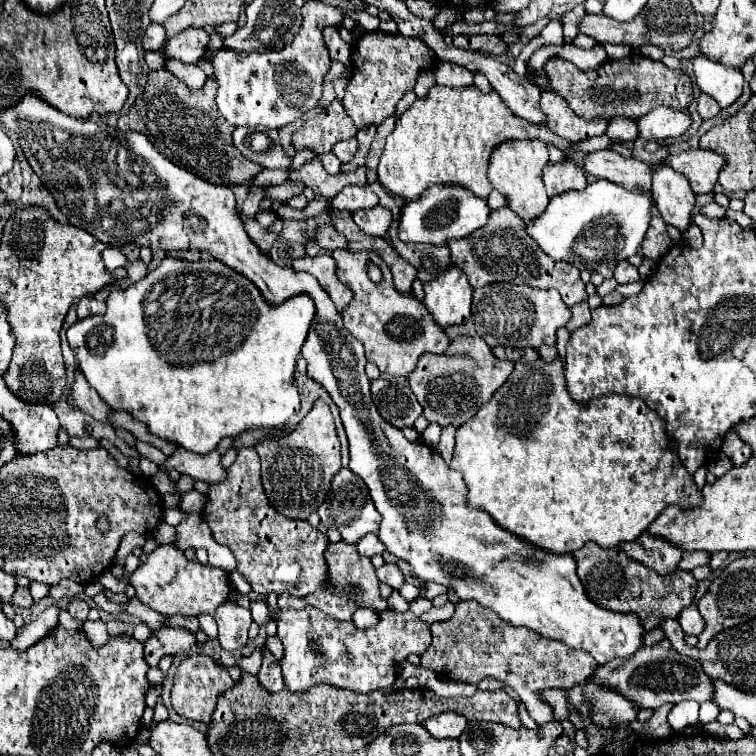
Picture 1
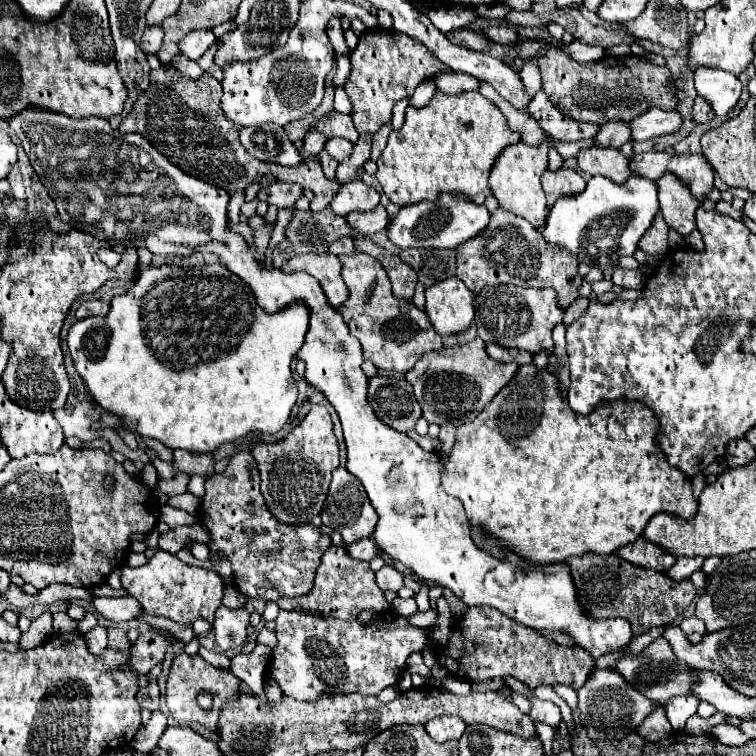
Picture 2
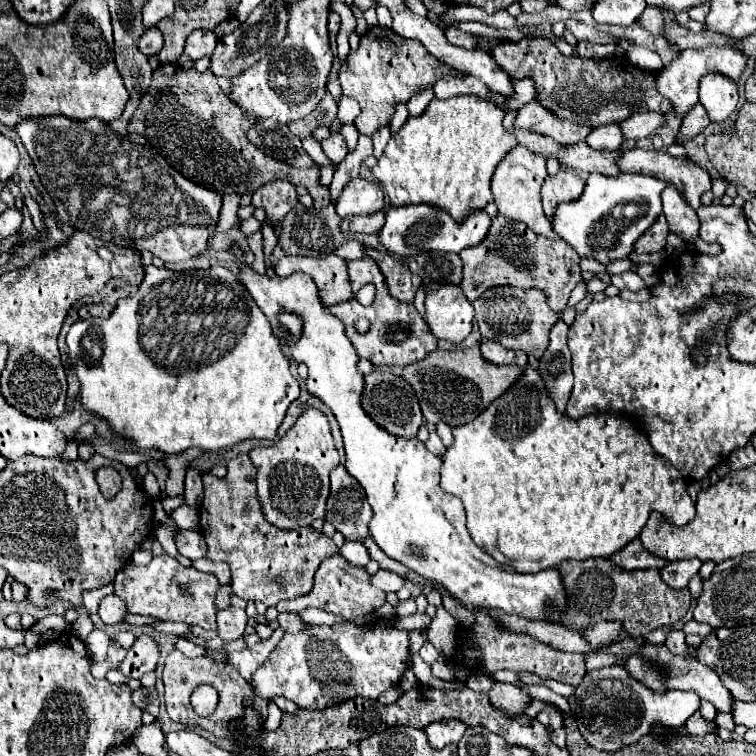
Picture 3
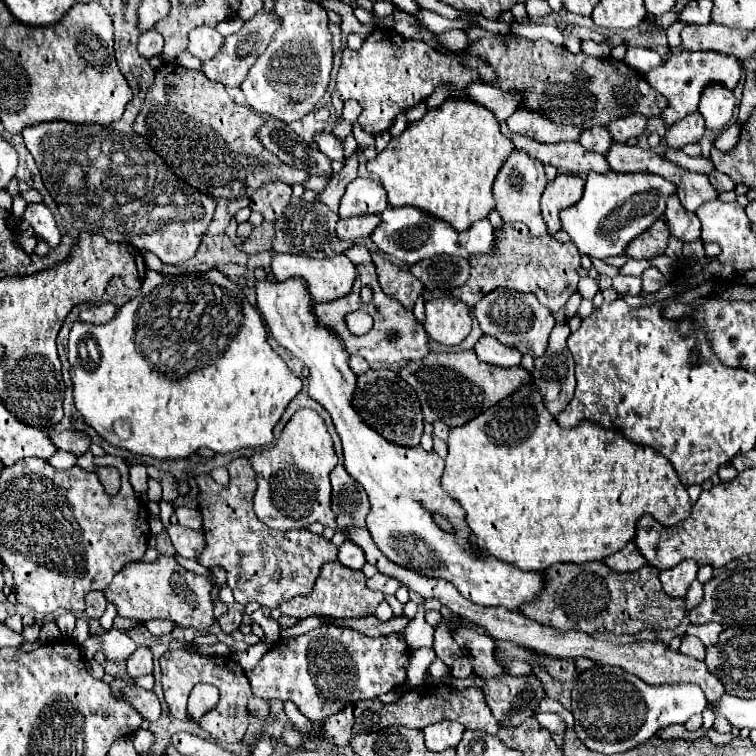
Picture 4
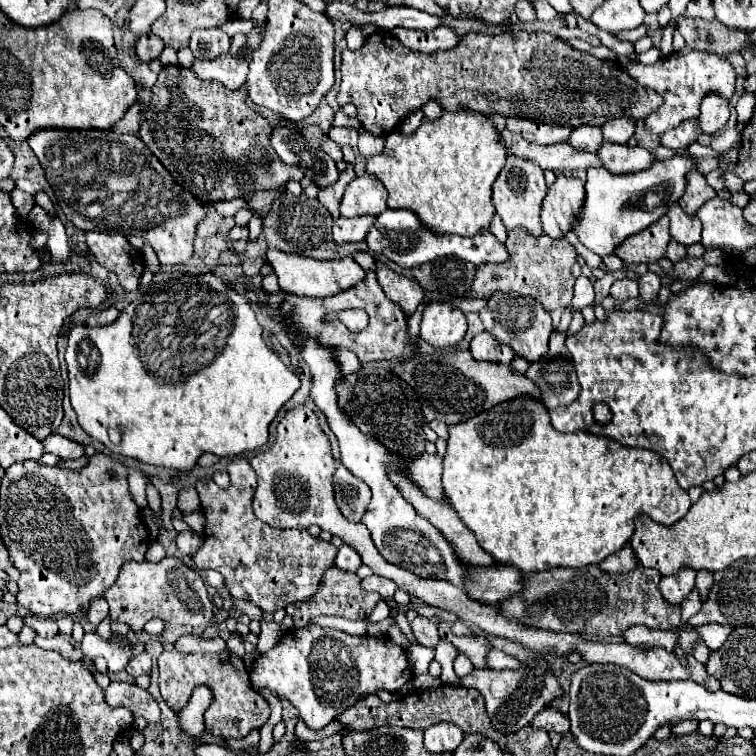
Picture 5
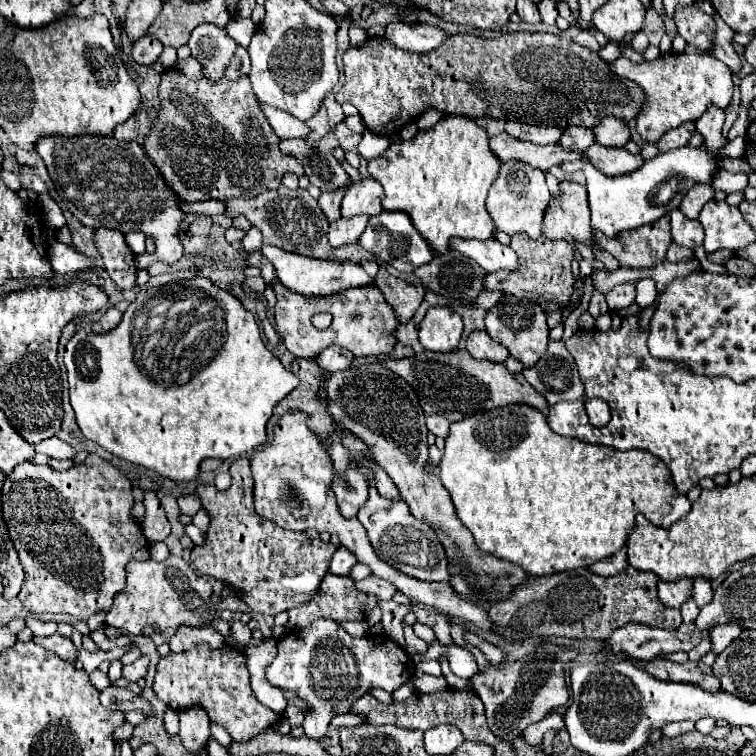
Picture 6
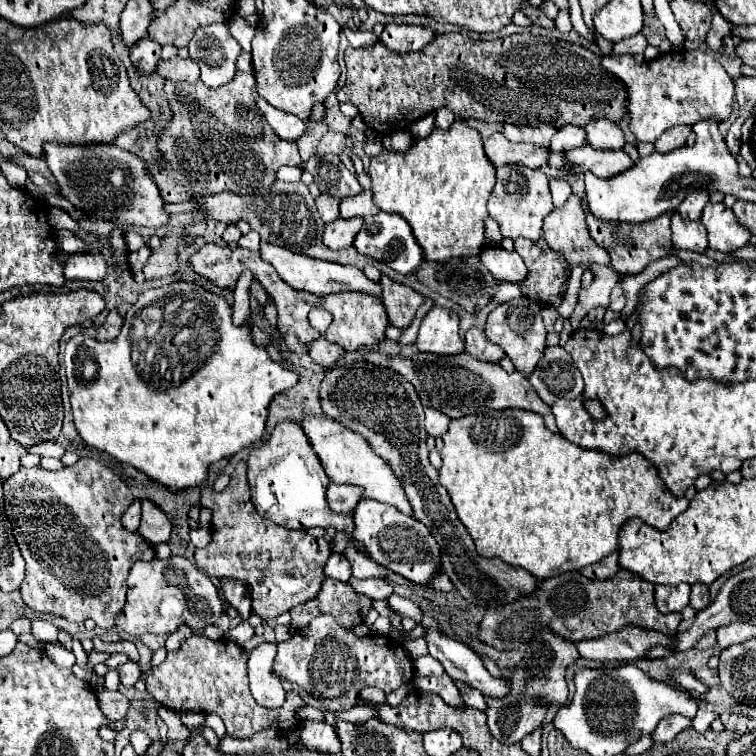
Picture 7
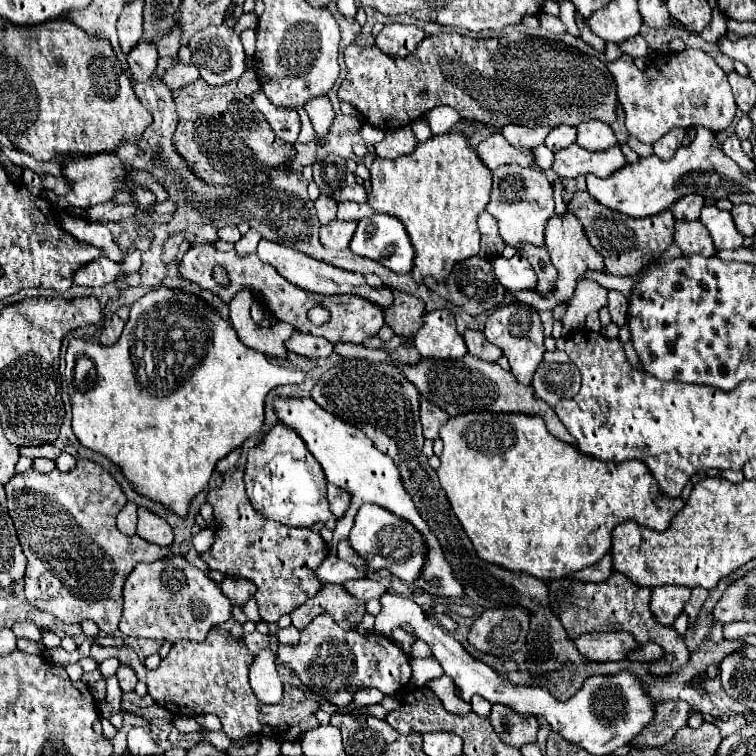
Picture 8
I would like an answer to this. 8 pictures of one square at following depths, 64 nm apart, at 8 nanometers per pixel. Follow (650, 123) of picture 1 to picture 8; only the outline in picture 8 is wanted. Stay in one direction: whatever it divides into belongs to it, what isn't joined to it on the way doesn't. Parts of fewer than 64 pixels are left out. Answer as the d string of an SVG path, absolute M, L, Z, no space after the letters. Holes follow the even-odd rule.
M600 120L582 122L576 128L578 128L576 144L586 150L608 150L608 148L612 148L612 144L618 144L612 126L600 122Z

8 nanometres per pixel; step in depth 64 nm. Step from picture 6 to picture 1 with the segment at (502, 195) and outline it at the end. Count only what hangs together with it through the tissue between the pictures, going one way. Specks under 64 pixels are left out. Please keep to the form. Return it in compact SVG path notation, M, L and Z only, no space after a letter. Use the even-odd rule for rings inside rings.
M508 140L498 144L490 156L488 178L492 186L508 196L510 208L524 220L532 220L548 206L548 194L542 182L542 168L548 162L548 150L542 140Z

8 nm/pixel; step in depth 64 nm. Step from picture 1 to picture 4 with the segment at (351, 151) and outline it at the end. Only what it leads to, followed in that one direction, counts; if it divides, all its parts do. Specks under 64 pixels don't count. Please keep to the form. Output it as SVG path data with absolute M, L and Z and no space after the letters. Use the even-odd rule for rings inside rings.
M320 132L314 136L314 140L320 146L320 152L324 152L330 160L338 160L338 162L344 160L344 142L338 136Z

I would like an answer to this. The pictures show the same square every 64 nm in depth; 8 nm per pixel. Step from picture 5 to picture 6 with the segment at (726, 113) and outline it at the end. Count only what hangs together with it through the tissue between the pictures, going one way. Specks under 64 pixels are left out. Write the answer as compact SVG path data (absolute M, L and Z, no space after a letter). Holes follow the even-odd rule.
M708 108L700 120L696 120L696 130L704 136L706 144L700 148L680 148L664 152L652 160L646 160L642 168L630 174L622 176L604 176L600 170L592 168L592 164L582 162L580 170L584 176L588 176L586 188L588 188L588 204L592 212L592 248L600 248L600 242L596 238L596 232L604 234L606 238L616 238L620 232L640 228L644 224L656 222L664 214L668 214L672 208L680 206L680 200L684 194L696 184L704 182L710 184L714 170L718 170L718 158L712 154L714 150L722 148L726 144L726 138L722 136L722 126L726 120L726 112L722 108Z

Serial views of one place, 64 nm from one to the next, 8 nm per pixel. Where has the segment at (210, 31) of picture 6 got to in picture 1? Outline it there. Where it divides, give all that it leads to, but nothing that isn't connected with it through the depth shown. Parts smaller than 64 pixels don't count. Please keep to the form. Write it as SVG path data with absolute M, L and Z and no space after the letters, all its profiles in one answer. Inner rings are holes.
M200 28L200 30L184 30L180 32L180 36L174 36L166 42L164 46L164 54L168 58L178 58L184 64L196 64L202 58L202 52L206 50L210 40L210 34Z

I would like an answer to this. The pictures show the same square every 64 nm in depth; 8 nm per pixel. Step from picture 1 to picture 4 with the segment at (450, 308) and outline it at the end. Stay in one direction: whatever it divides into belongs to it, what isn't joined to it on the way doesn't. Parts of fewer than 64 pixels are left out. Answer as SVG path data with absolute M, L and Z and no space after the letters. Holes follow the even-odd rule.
M450 296L428 300L424 328L430 340L456 346L472 330L472 310L462 300Z

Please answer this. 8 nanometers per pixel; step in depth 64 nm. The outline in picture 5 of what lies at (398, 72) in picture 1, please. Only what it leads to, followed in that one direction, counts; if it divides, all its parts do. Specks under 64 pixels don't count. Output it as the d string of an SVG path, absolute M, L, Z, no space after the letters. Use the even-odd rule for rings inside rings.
M508 30L498 36L462 36L458 48L444 52L412 52L404 48L400 40L386 32L374 32L366 38L364 46L356 52L342 50L342 82L337 93L337 102L341 106L352 102L358 106L358 120L364 130L374 136L390 134L402 118L412 110L422 108L430 98L438 100L442 108L456 110L460 104L482 112L482 114L504 114L504 116L522 116L540 120L546 124L560 126L604 126L604 120L630 116L644 118L662 104L662 96L644 88L618 62L598 60L592 54L582 54L566 46L560 38L548 32L522 32Z

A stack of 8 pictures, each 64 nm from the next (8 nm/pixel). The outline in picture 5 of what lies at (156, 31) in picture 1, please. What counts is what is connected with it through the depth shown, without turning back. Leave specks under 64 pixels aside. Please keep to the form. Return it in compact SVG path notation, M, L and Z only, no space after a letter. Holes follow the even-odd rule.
M148 32L148 34L144 34L144 36L138 38L136 56L138 56L140 60L150 62L150 60L158 58L158 56L162 54L162 50L164 50L164 42L162 42L158 36L154 36L154 34Z

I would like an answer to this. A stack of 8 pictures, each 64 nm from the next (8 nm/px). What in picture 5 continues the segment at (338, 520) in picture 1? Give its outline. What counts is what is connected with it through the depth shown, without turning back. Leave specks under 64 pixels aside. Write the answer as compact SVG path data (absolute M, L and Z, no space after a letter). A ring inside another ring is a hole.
M338 466L332 482L336 492L336 504L342 516L352 522L362 522L362 516L370 504L370 488L356 476L352 476L344 466Z

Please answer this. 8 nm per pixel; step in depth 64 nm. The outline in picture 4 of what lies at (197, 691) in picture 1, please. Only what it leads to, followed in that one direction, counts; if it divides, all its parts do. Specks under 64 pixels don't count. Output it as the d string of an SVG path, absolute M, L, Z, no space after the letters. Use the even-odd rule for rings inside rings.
M174 650L174 652L166 652L160 658L162 664L162 688L164 688L164 698L170 710L170 716L178 718L178 720L186 720L192 722L190 714L188 714L188 694L190 690L200 684L200 682L208 682L214 684L220 690L220 702L214 710L210 710L208 714L204 714L200 720L194 720L200 728L204 728L217 743L226 750L234 750L237 743L241 743L248 726L246 714L248 710L260 718L266 718L270 712L270 704L262 698L256 698L250 690L248 678L242 672L242 668L232 660L232 656L202 656L202 654L188 654L184 650Z

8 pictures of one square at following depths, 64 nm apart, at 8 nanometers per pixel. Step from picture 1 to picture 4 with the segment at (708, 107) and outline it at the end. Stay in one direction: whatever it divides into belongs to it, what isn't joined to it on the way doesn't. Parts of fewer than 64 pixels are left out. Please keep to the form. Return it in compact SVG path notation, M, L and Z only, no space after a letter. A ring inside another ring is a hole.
M692 112L692 116L686 116L684 120L680 120L678 124L674 124L668 134L666 134L666 144L670 148L680 148L686 144L694 144L702 138L704 134L704 118L700 116L700 112Z

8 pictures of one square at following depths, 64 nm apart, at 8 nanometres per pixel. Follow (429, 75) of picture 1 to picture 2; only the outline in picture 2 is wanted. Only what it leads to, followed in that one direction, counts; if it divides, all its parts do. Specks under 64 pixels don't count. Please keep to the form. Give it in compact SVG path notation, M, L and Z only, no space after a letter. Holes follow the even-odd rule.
M428 78L428 80L420 82L420 86L416 88L410 104L412 104L412 106L426 106L426 104L432 100L434 92L436 92L436 84L434 84L432 78Z

